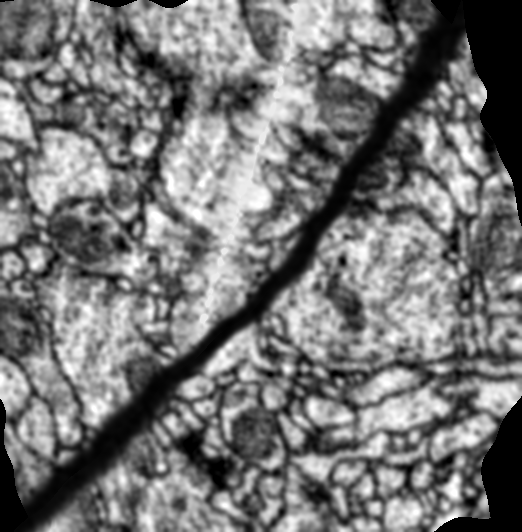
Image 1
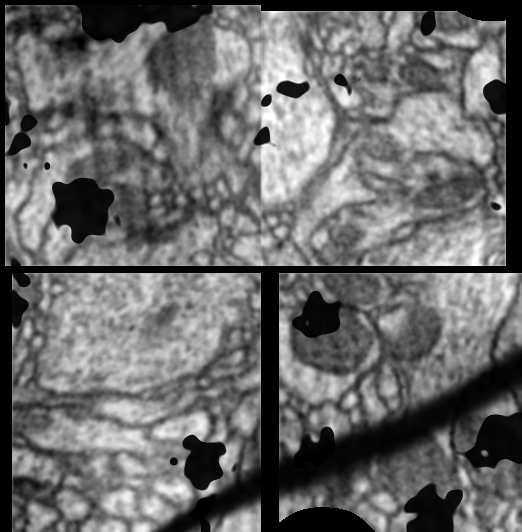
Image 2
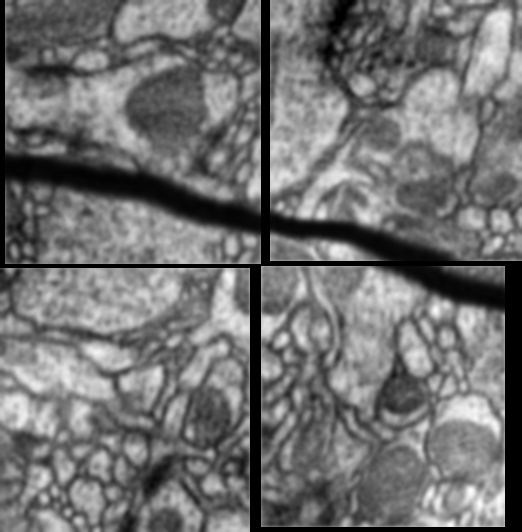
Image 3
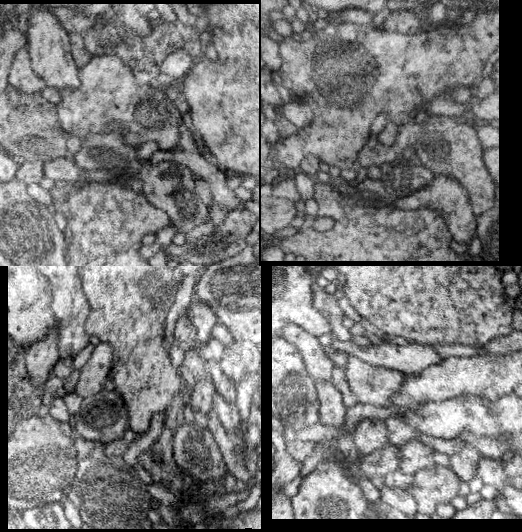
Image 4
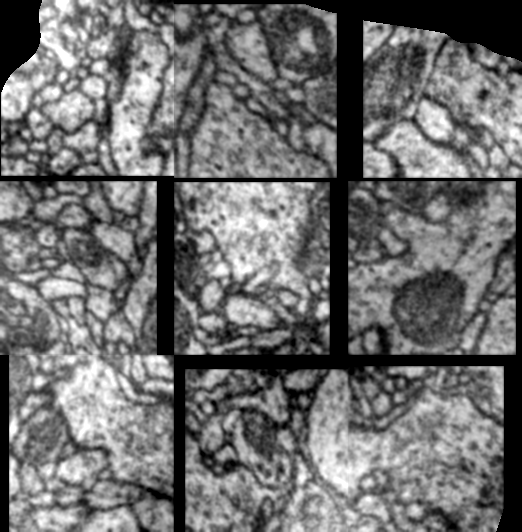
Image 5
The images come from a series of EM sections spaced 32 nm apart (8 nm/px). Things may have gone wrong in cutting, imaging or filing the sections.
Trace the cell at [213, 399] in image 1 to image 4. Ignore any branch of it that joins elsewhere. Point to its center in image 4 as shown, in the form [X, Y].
[244, 396]

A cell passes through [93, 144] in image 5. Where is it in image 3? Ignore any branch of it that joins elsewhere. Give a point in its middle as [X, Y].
[99, 465]

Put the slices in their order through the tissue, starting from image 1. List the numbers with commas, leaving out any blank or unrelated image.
1, 2, 3, 4, 5

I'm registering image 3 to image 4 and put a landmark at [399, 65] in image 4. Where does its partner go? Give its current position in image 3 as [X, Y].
[99, 106]

